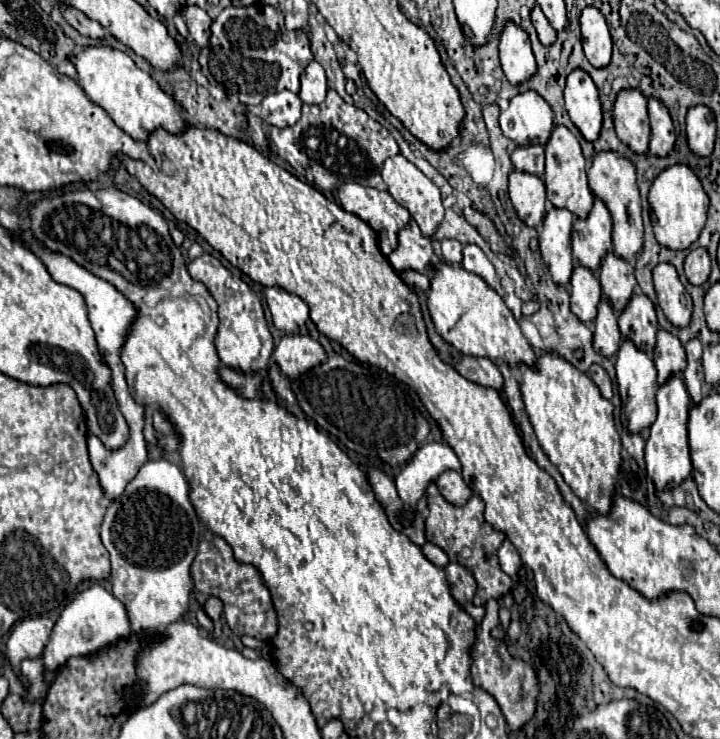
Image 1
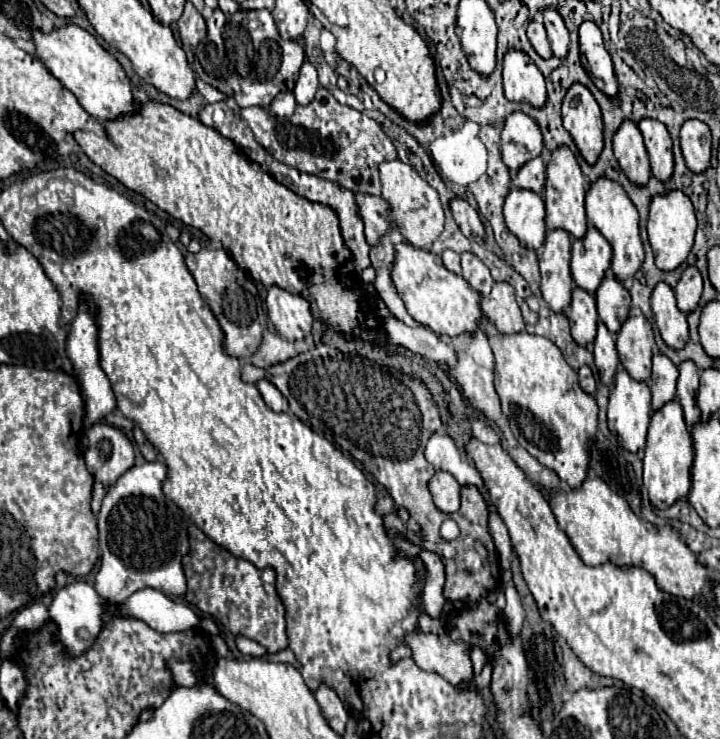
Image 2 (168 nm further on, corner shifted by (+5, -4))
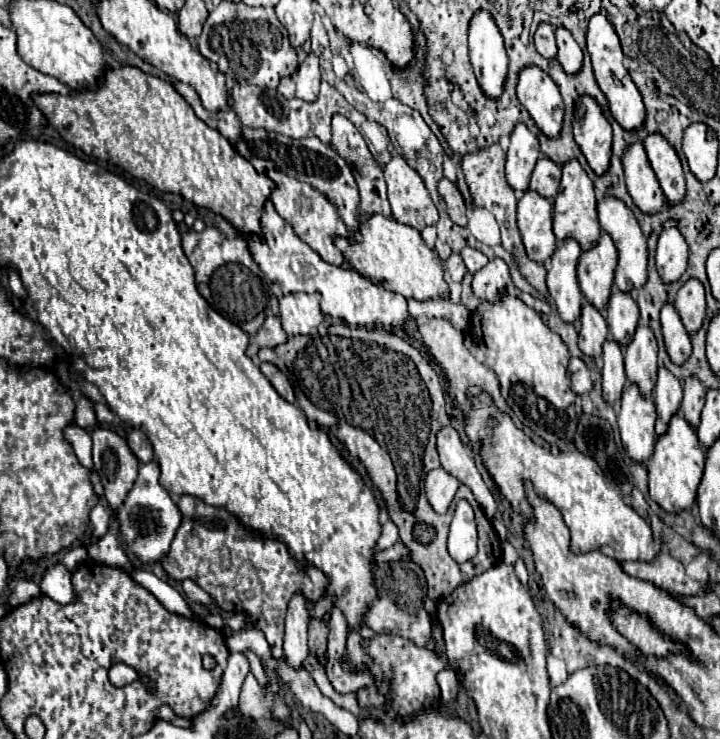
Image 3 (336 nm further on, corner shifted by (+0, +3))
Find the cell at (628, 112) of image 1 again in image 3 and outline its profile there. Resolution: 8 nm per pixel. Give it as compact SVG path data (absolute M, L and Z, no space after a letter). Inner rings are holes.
M640 142L628 146L622 162L628 194L634 200L636 208L644 214L660 214L660 210L664 210L664 194L654 170L650 168L644 146Z

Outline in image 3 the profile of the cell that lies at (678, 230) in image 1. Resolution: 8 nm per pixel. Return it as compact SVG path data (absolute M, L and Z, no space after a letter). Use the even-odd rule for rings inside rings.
M668 220L658 240L656 250L656 270L664 282L676 282L686 270L688 262L688 244L678 232L676 222Z

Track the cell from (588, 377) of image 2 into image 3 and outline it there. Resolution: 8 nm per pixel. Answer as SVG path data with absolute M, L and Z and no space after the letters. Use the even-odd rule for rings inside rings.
M570 358L570 362L568 362L568 378L570 378L570 388L576 394L586 394L586 392L592 390L590 370L580 358Z

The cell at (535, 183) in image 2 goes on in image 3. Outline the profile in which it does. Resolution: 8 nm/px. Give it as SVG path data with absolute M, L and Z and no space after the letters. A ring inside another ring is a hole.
M540 158L530 180L530 190L552 200L560 188L560 166L548 158Z

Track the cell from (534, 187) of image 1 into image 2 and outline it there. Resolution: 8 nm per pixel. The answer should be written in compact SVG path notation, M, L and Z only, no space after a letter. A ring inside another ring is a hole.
M511 189L505 197L505 223L525 247L539 249L545 241L545 203L541 195L529 189Z

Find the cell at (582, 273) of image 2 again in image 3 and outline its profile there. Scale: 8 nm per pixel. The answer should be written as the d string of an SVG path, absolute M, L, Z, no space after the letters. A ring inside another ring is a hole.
M602 234L596 248L582 252L578 262L578 280L582 294L600 312L606 308L608 298L612 294L616 262L618 252L608 234Z

